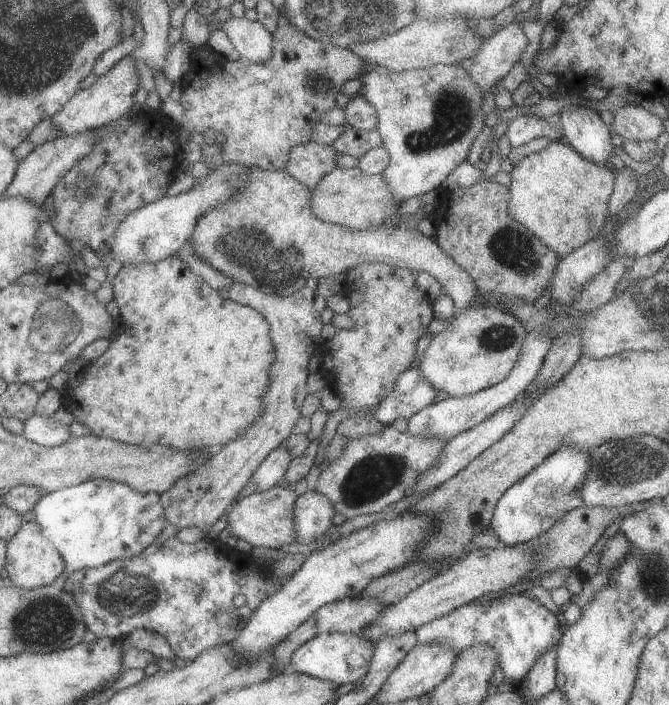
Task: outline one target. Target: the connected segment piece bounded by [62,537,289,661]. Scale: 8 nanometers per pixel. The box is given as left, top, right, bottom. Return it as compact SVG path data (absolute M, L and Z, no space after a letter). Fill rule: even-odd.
M171 537L153 554L138 554L131 558L117 559L98 566L98 569L78 570L66 578L62 589L74 598L87 631L98 639L123 639L134 630L150 630L160 634L167 642L174 655L184 660L194 661L204 650L210 650L218 644L228 644L238 636L246 626L258 604L276 594L289 578L274 576L268 567L260 566L253 555L236 556L224 554L218 546L205 539L196 544L181 542ZM234 596L246 597L244 606L234 606Z

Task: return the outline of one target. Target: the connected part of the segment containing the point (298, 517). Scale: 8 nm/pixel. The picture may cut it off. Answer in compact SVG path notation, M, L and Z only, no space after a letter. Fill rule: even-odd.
M307 490L300 496L294 508L294 542L310 544L315 542L332 526L334 506L324 494Z

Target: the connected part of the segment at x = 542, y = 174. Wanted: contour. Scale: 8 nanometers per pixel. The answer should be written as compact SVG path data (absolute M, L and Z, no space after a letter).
M563 140L550 141L546 148L525 156L510 172L508 214L547 248L566 256L593 240L612 219L608 200L614 192L615 174L608 166L588 162Z

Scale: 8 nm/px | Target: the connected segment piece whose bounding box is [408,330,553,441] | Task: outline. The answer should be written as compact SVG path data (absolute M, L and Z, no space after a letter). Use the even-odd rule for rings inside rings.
M538 330L536 332L527 332L526 339L520 350L520 356L516 360L516 365L503 382L470 396L446 398L442 402L436 402L436 404L420 410L420 412L408 419L408 432L412 436L428 436L428 434L432 434L436 438L449 441L458 436L458 434L467 432L484 422L484 420L488 420L500 408L504 408L508 404L513 404L514 400L521 397L532 385L538 370L542 368L542 362L546 358L546 352L550 350L552 342L552 336L548 332L538 332Z

